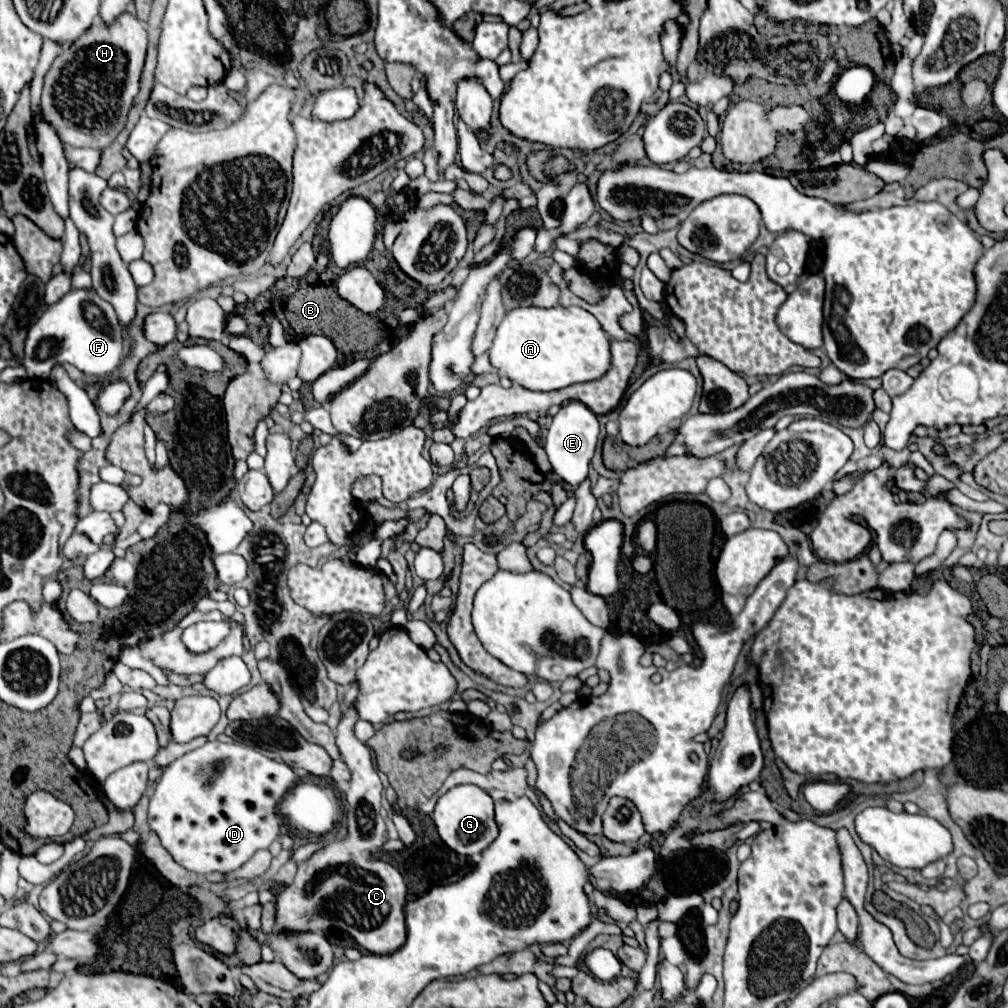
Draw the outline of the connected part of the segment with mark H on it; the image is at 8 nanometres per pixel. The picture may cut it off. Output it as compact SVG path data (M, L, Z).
M122 12L112 24L96 20L76 42L72 42L56 56L56 60L52 62L50 70L44 76L40 106L42 106L42 118L54 128L54 132L64 144L102 150L120 134L120 130L126 124L132 100L138 94L138 82L144 68L146 46L148 40L142 22L136 16Z

